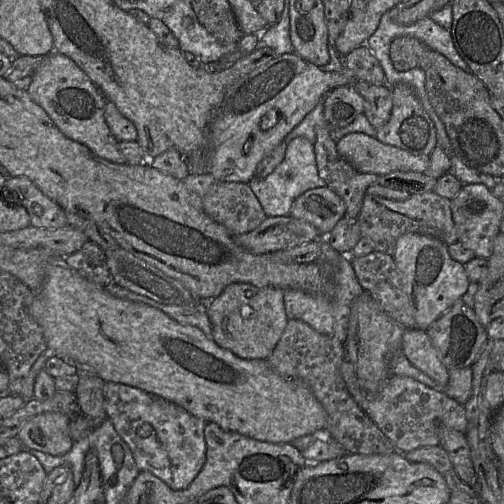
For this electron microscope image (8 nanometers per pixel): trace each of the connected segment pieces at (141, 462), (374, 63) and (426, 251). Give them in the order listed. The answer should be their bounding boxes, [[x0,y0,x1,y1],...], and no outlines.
[[104,382,206,490],[344,45,385,85],[394,233,470,329]]

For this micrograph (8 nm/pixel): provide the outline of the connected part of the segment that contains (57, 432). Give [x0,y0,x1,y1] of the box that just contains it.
[17,412,73,456]

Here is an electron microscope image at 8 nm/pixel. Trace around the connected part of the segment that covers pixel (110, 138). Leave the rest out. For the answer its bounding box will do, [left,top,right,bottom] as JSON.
[27,51,126,164]

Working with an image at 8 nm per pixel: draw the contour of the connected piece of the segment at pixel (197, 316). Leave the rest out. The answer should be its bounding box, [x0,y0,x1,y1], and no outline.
[151,300,212,339]

